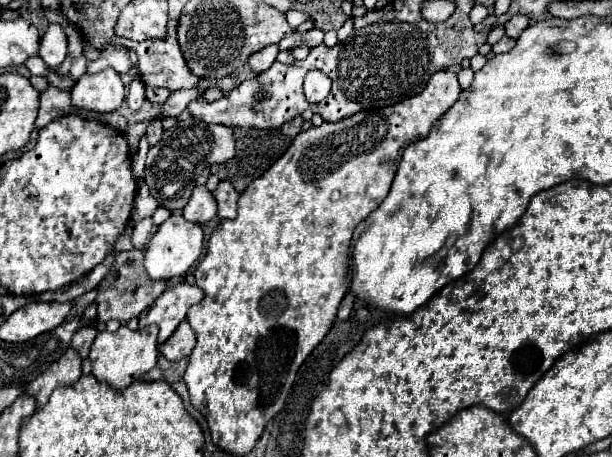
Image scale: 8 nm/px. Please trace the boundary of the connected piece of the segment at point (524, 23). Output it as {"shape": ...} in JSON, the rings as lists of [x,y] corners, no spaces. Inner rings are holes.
{"shape":[[[515,16],[511,18],[507,24],[505,24],[505,30],[507,30],[507,36],[509,38],[519,38],[519,34],[529,26],[529,18],[523,18],[523,16]]]}

